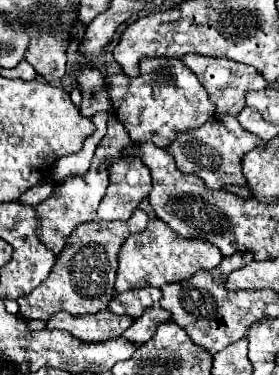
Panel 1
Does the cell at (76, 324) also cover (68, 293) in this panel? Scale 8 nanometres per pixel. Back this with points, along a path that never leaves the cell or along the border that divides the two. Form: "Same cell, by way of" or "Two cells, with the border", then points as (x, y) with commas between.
Two cells, with the border (47, 322), (58, 311), (83, 315), (84, 313), (97, 313), (107, 308)

